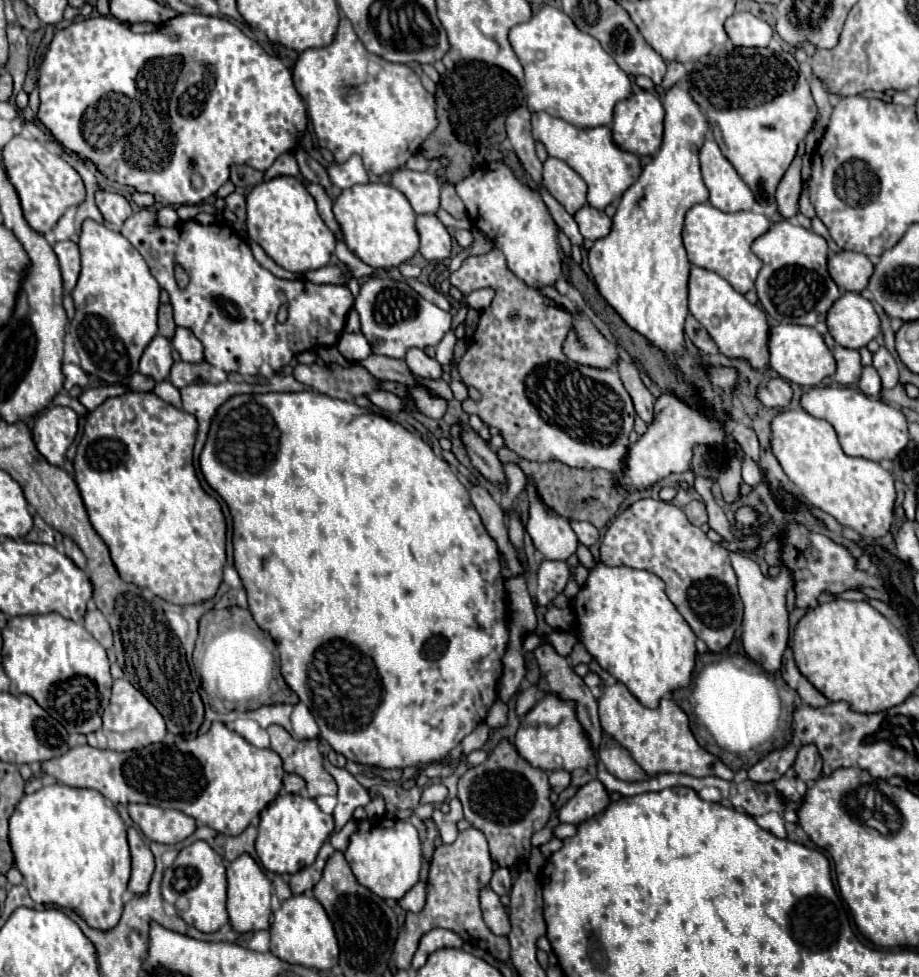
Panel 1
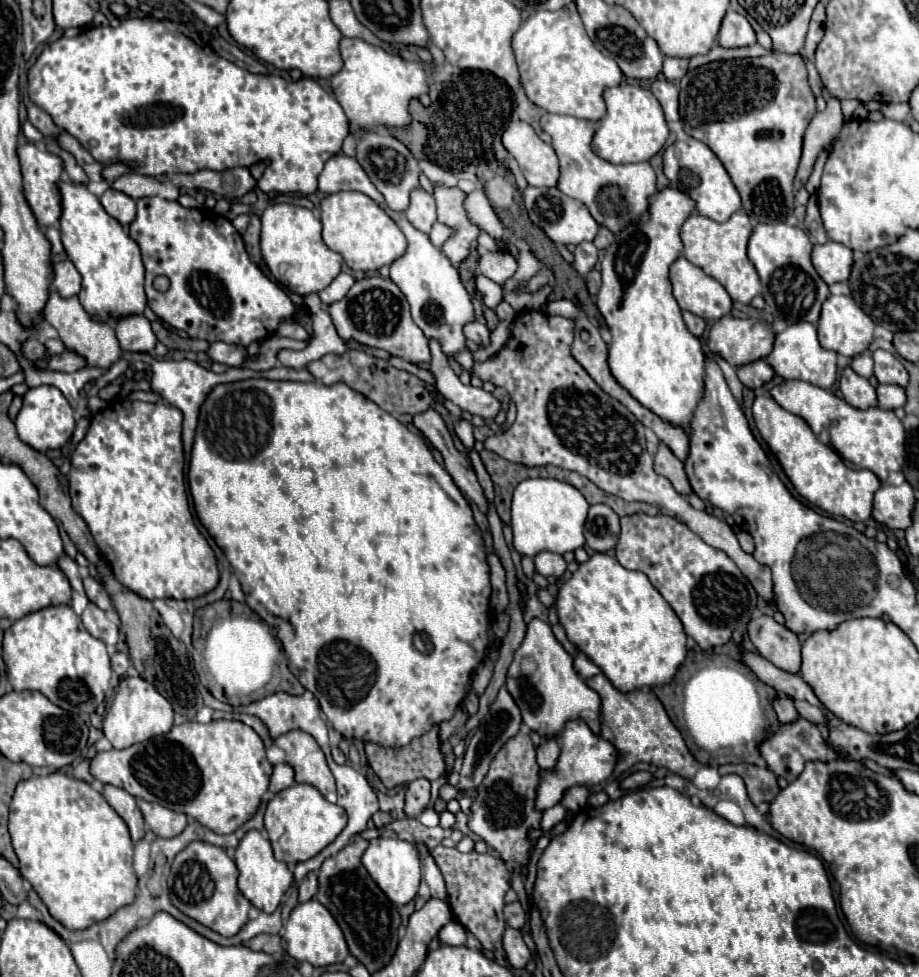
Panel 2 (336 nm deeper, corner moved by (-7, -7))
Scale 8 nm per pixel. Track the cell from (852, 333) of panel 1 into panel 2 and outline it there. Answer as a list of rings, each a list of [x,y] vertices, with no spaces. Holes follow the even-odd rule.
[[[829,295],[827,301],[823,303],[823,309],[821,309],[821,317],[817,323],[817,337],[819,337],[819,343],[823,349],[841,353],[845,357],[855,357],[871,345],[873,329],[875,329],[875,323],[863,313],[863,309],[851,297]]]

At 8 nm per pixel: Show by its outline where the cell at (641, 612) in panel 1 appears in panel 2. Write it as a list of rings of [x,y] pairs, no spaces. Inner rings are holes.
[[[595,553],[589,557],[589,561],[579,565],[571,579],[559,587],[555,609],[569,641],[577,645],[577,649],[583,651],[597,667],[601,667],[601,671],[615,687],[619,687],[619,691],[631,691],[631,687],[643,685],[667,685],[671,683],[677,667],[685,661],[687,635],[675,611],[659,595],[659,591],[655,591],[647,575],[621,567],[619,561],[607,553]]]

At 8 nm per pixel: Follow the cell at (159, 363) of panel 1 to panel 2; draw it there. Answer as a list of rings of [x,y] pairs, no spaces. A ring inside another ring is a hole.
[[[125,315],[113,321],[121,349],[125,351],[153,351],[157,339],[145,315]]]

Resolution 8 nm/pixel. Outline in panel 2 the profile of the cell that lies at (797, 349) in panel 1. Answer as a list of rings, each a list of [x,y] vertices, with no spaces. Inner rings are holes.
[[[793,323],[785,331],[777,333],[773,351],[765,357],[765,361],[783,379],[807,381],[821,389],[829,389],[837,381],[837,353],[827,351],[819,345],[817,329],[811,323]]]

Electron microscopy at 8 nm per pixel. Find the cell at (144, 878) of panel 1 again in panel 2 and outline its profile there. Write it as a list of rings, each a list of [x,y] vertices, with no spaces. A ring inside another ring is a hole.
[[[103,785],[103,797],[119,813],[119,817],[127,823],[127,827],[131,831],[131,839],[135,843],[139,839],[143,839],[145,821],[143,821],[143,815],[139,811],[139,807],[137,807],[137,799],[133,795],[129,795],[127,791],[123,791],[119,787],[113,787],[113,785]]]

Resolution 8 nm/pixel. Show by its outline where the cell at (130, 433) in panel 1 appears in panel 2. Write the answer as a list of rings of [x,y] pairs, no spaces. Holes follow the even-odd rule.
[[[115,401],[99,411],[79,441],[69,471],[69,495],[73,509],[87,523],[103,559],[109,563],[113,575],[127,589],[153,599],[195,599],[217,587],[219,571],[215,555],[207,539],[193,523],[189,501],[183,483],[183,443],[181,443],[183,413],[165,403],[143,401]]]

